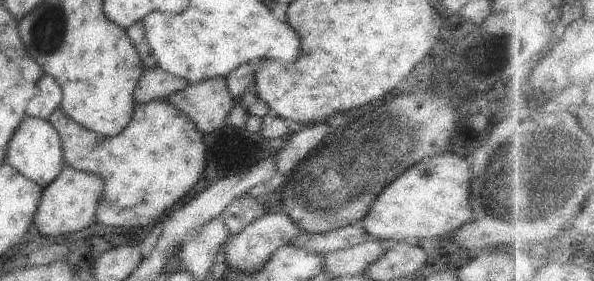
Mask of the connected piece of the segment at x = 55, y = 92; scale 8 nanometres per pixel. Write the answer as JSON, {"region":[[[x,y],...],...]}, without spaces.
{"region":[[[46,75],[37,81],[36,86],[37,94],[28,102],[26,114],[30,117],[47,120],[48,116],[59,108],[62,90],[56,84],[56,80],[52,80],[52,77]]]}

